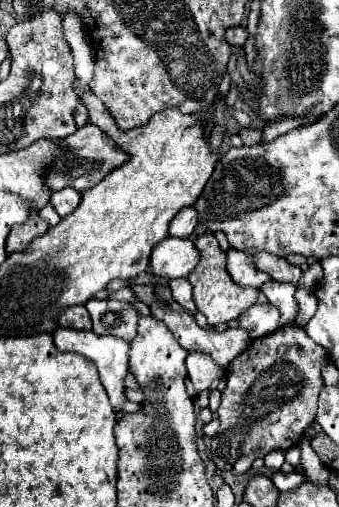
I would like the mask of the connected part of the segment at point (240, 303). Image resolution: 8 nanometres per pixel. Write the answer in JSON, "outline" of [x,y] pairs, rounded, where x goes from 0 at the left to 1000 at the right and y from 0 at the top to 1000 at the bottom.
{"outline":[[[605,460],[587,464],[575,471],[575,487],[593,503],[581,527],[558,538],[558,558],[569,566],[569,594],[581,602],[581,609],[611,625],[617,641],[640,641],[640,637],[676,637],[687,629],[699,629],[729,606],[740,606],[758,594],[758,570],[746,566],[705,566],[681,554],[676,538],[670,538],[670,499],[652,495],[646,475],[634,471],[628,460]]]}

